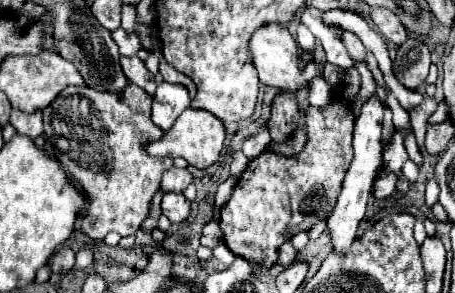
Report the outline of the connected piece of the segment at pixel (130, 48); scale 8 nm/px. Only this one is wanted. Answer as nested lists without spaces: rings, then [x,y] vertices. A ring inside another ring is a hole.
[[[117,28],[115,32],[111,32],[115,44],[119,46],[119,54],[121,56],[135,56],[141,50],[141,42],[139,36],[135,32],[125,32],[123,28]]]

